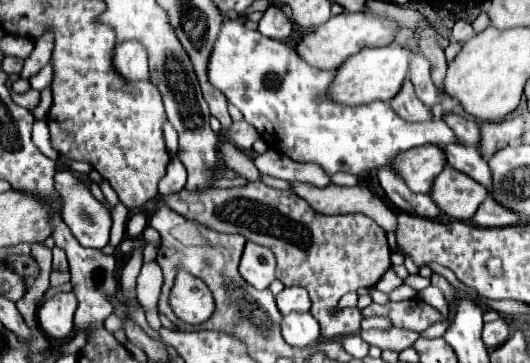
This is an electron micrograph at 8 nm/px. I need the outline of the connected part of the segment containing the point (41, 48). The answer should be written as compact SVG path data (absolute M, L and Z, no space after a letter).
M50 28L36 40L35 49L33 53L25 59L25 67L21 71L21 77L29 79L33 73L37 73L52 55L52 50L54 47L54 33Z

